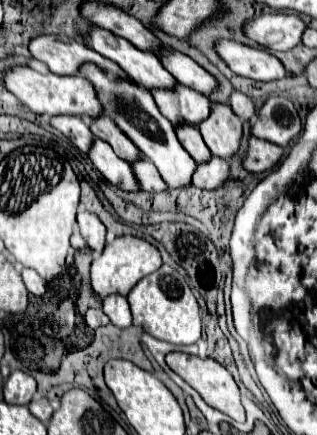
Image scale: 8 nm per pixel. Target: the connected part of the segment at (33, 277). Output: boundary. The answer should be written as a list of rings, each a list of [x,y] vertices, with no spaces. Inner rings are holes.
[[[24,268],[24,270],[22,270],[22,280],[24,280],[24,284],[26,284],[26,288],[28,288],[30,294],[42,296],[42,294],[46,292],[46,282],[44,282],[44,278],[42,278],[36,270],[32,270],[32,268]]]

